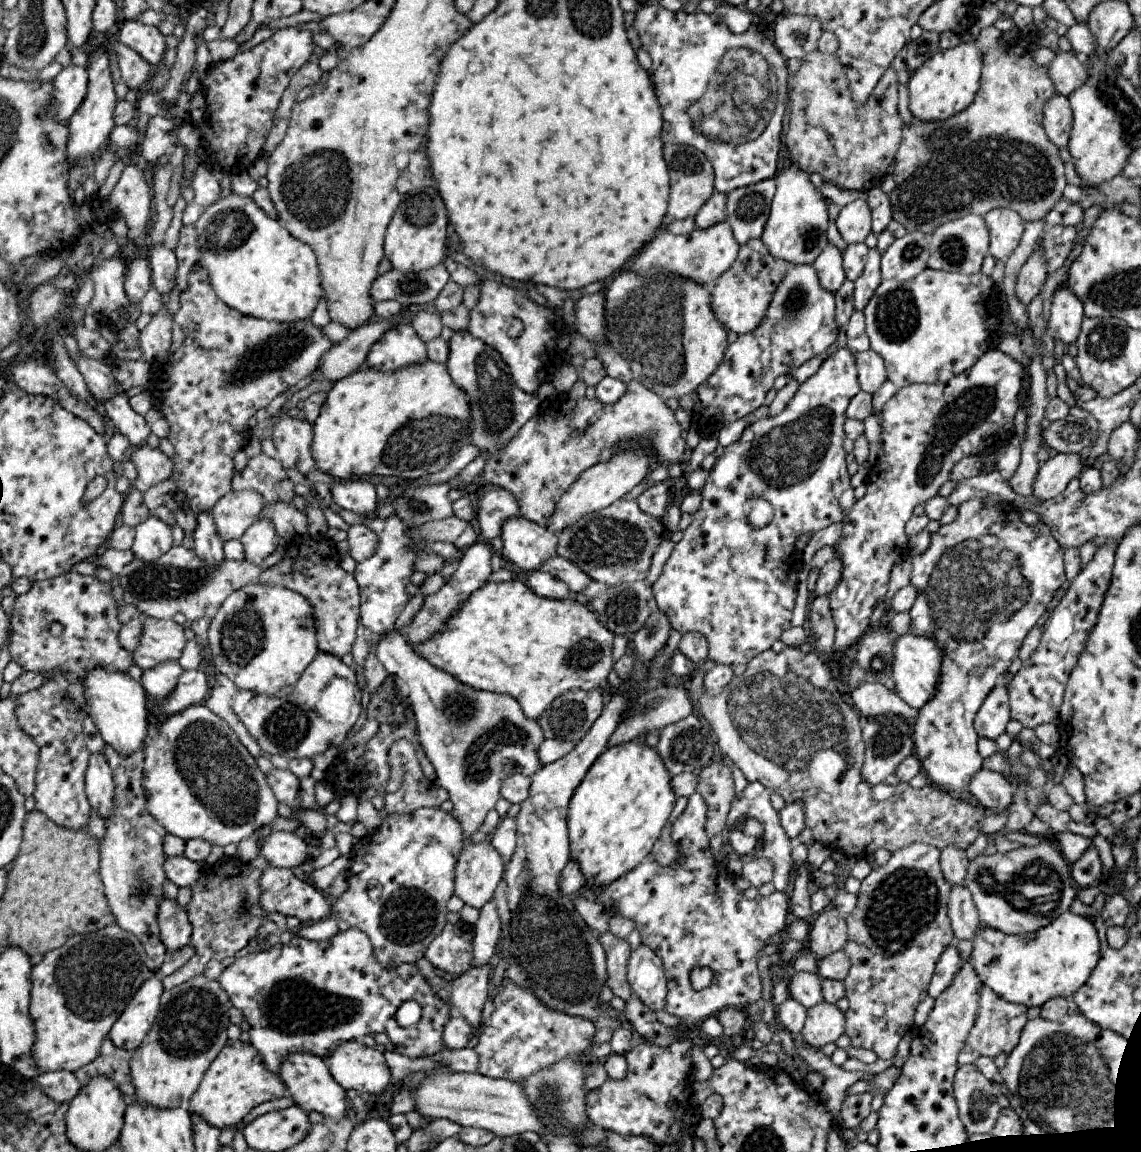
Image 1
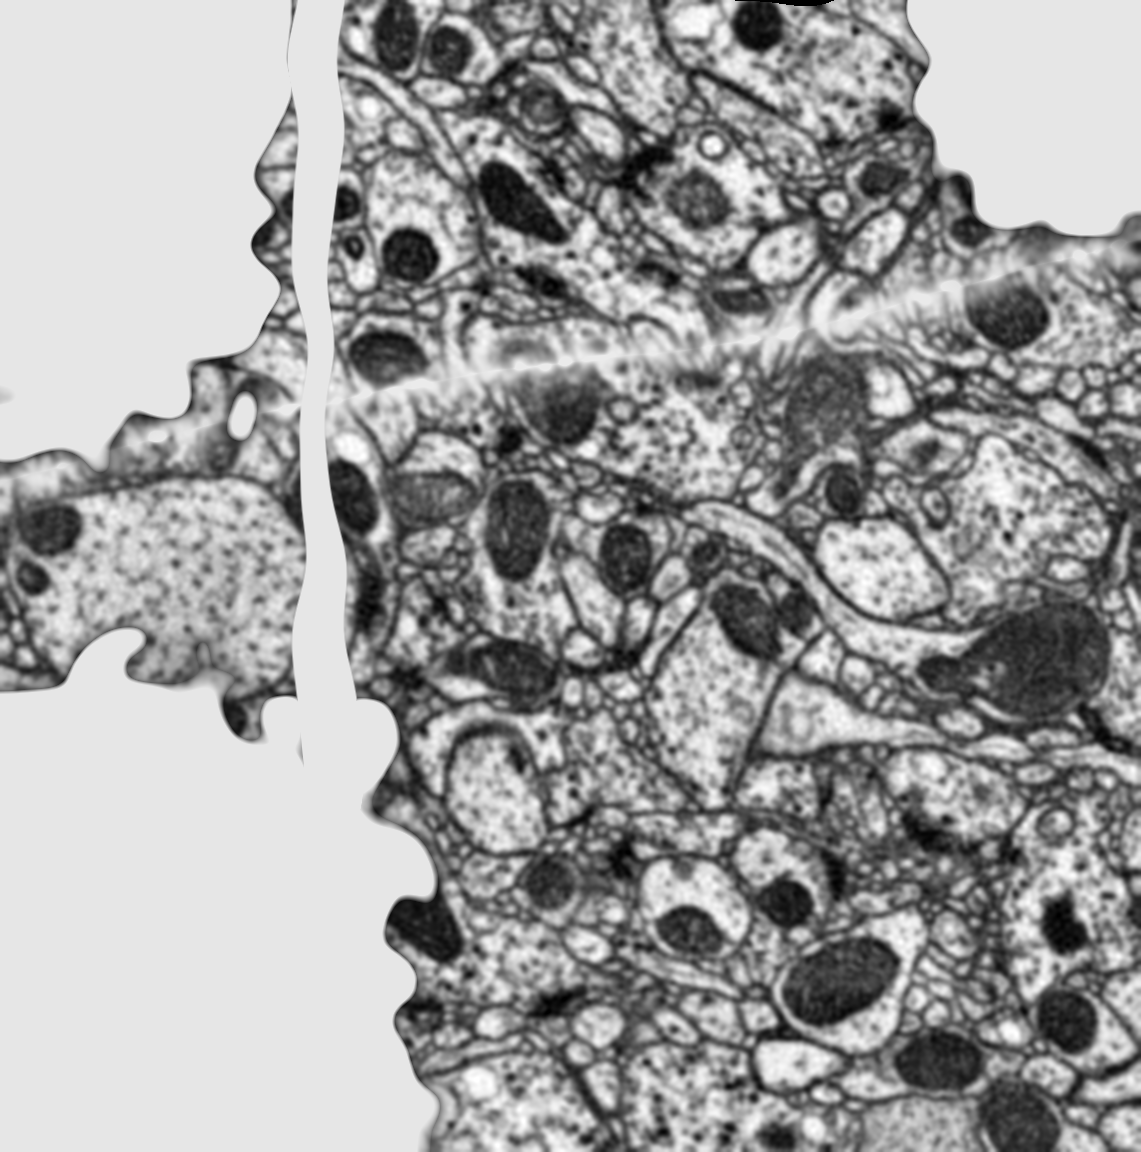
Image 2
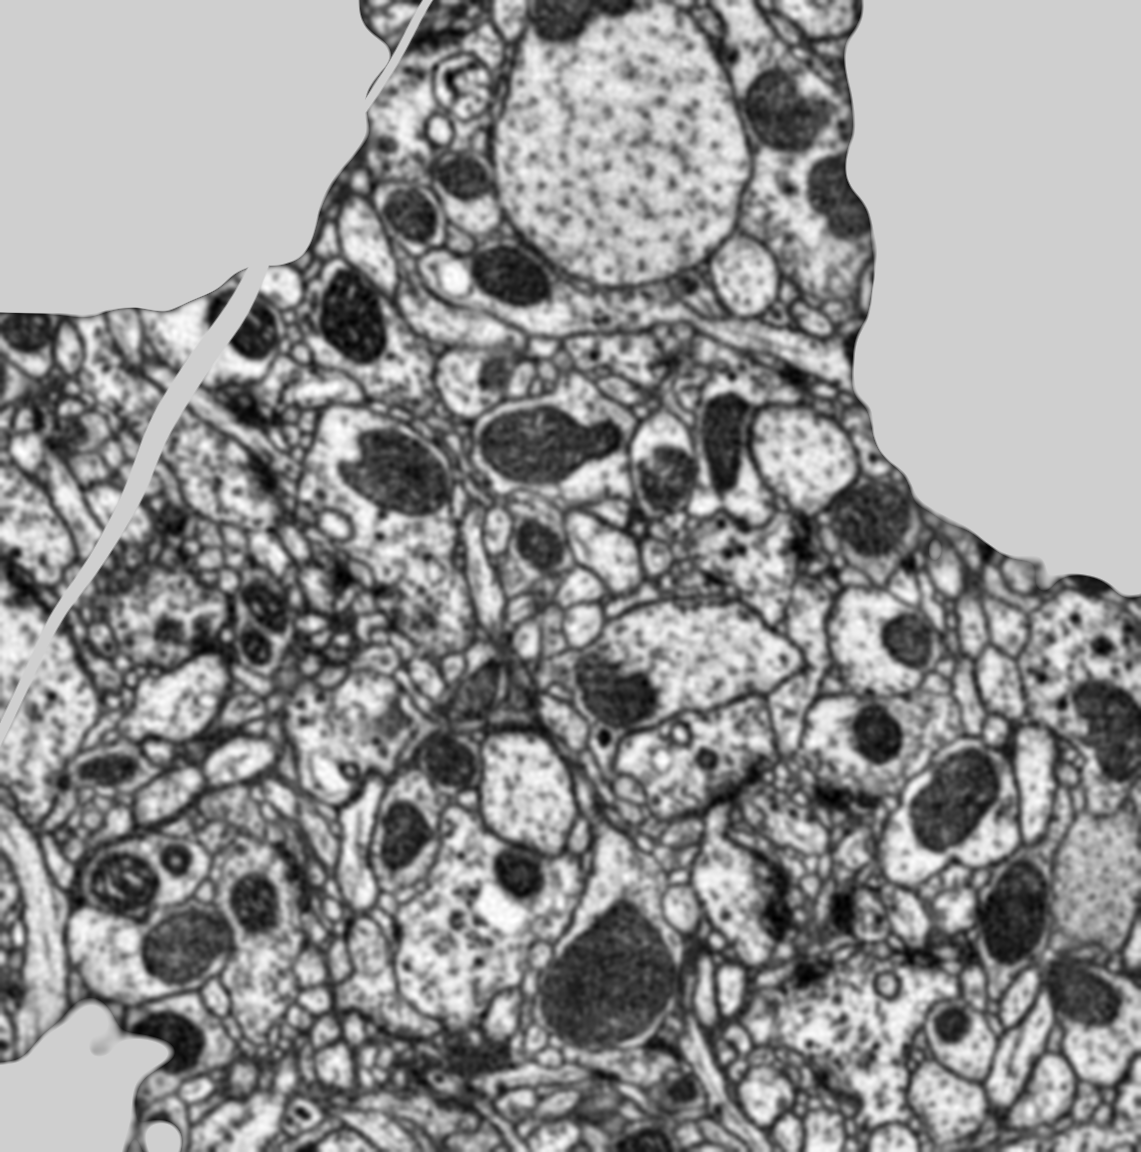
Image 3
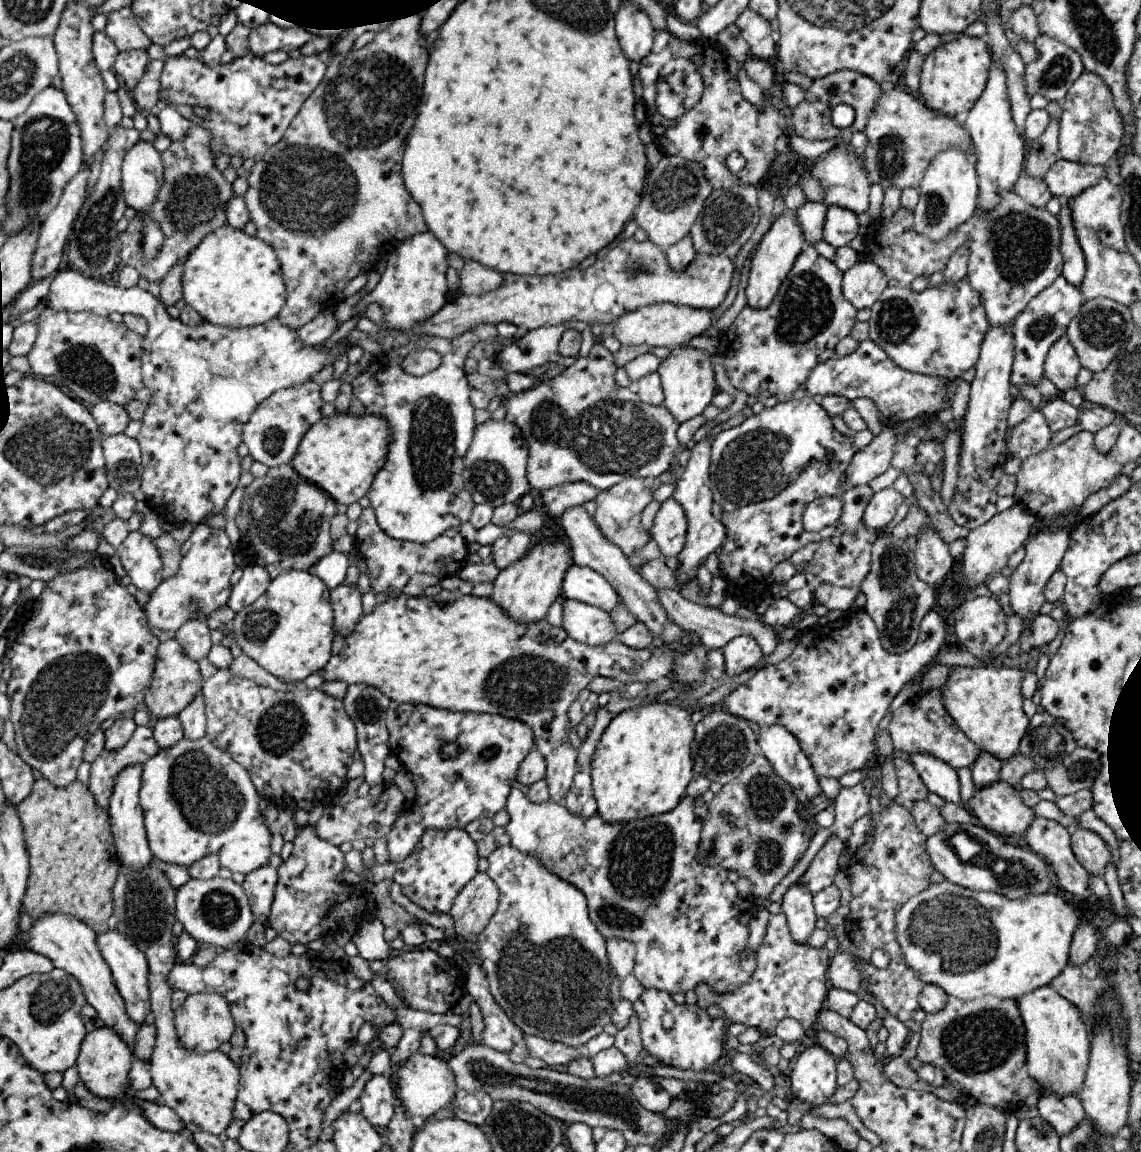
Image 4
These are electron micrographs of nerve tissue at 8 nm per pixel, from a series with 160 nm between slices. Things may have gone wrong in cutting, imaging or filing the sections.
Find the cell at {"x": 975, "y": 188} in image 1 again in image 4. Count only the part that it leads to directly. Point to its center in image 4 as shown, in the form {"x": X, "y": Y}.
{"x": 903, "y": 135}

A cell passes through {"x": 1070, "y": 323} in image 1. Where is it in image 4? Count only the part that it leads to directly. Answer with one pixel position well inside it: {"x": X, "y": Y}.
{"x": 1061, "y": 366}

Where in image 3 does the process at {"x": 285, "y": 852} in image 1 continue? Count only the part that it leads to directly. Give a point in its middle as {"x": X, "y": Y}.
{"x": 962, "y": 809}

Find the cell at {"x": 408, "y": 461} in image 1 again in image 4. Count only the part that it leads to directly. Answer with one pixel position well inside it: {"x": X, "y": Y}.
{"x": 341, "y": 454}

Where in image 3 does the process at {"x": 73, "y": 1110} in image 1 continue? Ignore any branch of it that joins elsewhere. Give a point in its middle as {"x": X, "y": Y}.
{"x": 1048, "y": 1091}

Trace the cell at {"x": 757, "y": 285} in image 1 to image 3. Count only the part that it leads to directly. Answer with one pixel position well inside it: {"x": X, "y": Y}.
{"x": 424, "y": 313}

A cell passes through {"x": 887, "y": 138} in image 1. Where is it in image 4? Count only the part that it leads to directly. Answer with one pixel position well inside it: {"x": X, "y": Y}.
{"x": 810, "y": 120}

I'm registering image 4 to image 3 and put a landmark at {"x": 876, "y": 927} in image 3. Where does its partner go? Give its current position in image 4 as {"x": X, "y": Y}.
{"x": 284, "y": 915}

